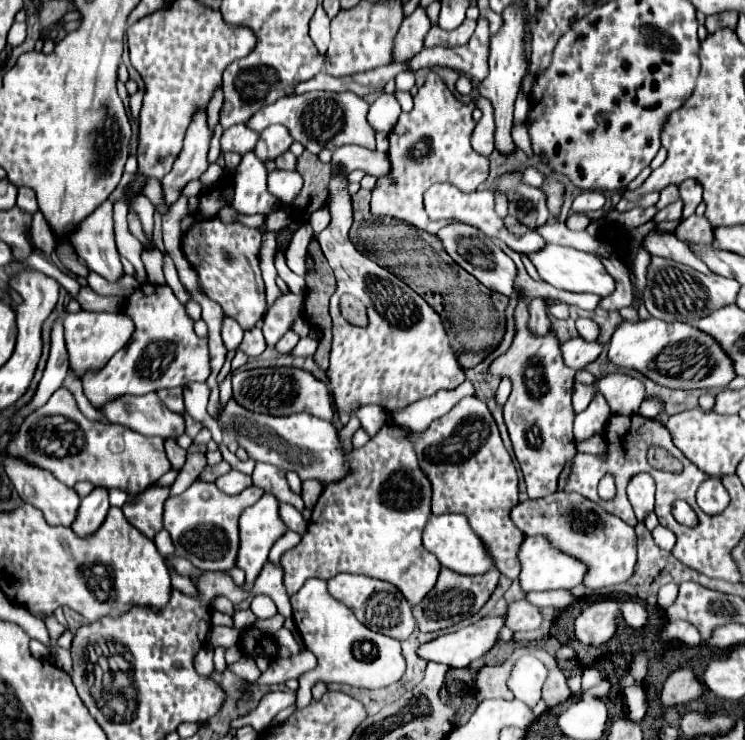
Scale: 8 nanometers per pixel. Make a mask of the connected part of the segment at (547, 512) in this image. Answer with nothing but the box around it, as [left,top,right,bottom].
[511,493,637,589]

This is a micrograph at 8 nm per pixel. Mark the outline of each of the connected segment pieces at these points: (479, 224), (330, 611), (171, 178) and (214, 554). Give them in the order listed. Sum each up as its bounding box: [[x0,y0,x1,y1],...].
[[423,183,545,253],[293,579,405,709],[163,111,213,203],[163,481,263,571]]

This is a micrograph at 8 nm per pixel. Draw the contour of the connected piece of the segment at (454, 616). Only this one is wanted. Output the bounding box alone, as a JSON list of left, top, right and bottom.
[411,567,499,633]

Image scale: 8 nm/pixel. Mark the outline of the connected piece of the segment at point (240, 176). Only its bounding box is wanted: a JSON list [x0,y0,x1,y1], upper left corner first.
[233,151,281,215]

